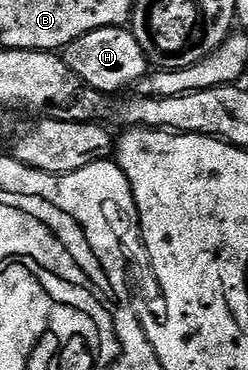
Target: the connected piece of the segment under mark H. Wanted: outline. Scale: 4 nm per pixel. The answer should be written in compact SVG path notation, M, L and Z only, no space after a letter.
M125 26L87 32L87 36L79 36L79 40L65 47L63 57L75 76L106 96L113 96L116 90L125 90L128 86L129 89L136 87L151 70L149 59L145 57L143 48L139 48L139 40L135 40L132 29Z

